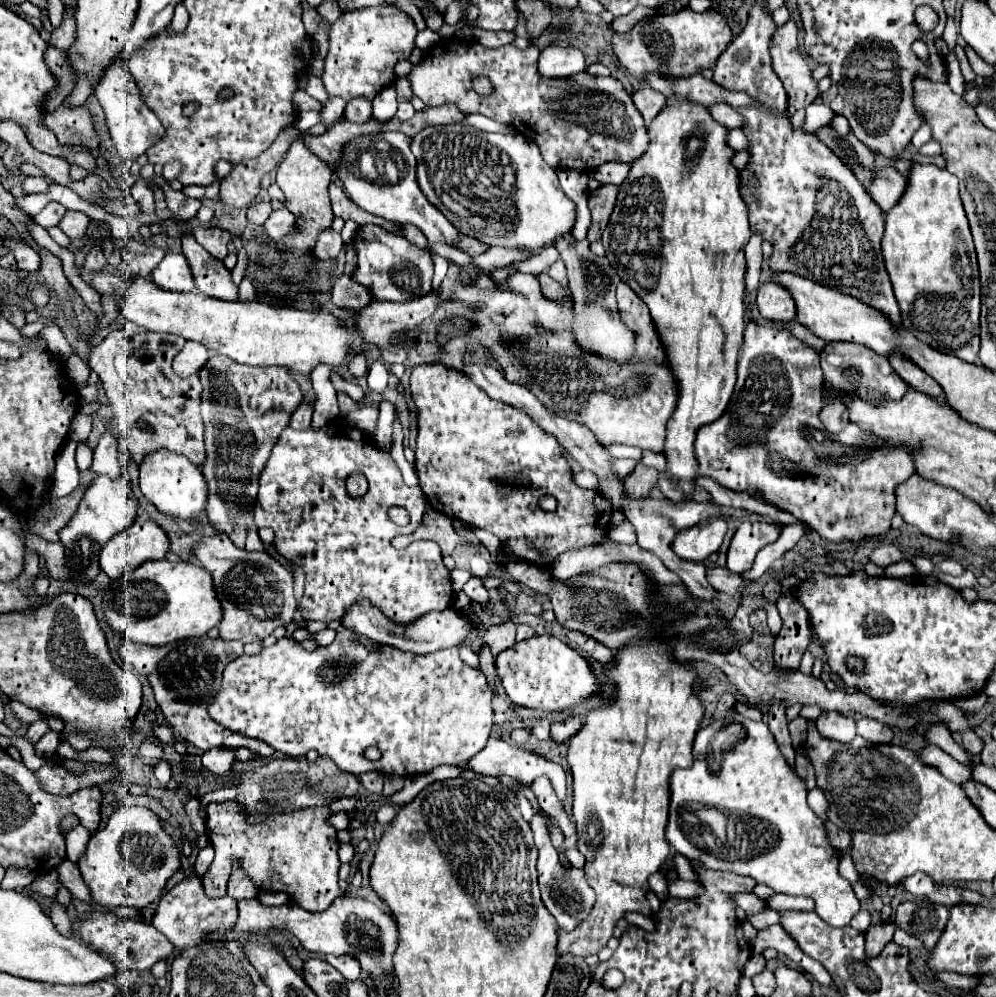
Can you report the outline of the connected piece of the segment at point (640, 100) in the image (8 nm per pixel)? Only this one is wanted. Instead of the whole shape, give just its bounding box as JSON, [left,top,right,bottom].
[633,87,667,125]

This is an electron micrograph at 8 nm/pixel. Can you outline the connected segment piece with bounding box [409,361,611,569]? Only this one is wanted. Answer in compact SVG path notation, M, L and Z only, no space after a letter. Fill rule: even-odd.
M439 361L417 365L411 371L409 385L417 411L415 469L421 491L435 511L491 531L501 539L507 551L545 569L549 569L559 553L597 543L605 537L611 505L599 493L579 489L573 483L571 469L563 457L563 447L557 445L555 437L543 433L527 413L519 413L519 409L491 399L483 389L471 383L467 375ZM545 495L557 499L555 511L543 511L539 507L539 499Z

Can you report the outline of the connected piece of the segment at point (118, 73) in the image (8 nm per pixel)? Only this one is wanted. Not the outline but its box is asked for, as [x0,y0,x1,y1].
[95,53,163,161]

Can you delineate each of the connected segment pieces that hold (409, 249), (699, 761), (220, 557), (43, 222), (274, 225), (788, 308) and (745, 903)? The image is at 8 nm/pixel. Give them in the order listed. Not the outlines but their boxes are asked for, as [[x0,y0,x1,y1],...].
[[353,225,433,301],[665,719,859,927],[191,533,297,643],[35,201,67,229],[265,207,295,241],[757,281,797,321],[730,893,766,916]]

